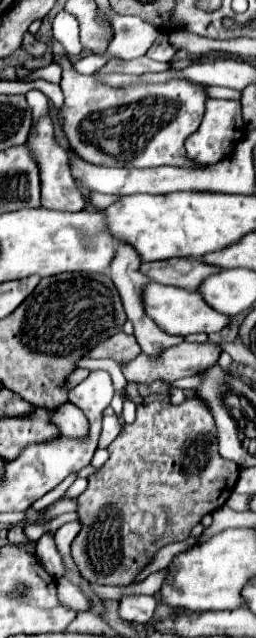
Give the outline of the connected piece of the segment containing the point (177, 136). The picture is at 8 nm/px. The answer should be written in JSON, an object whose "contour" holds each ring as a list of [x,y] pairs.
{"contour":[[[51,37],[51,55],[53,55],[53,63],[57,63],[62,69],[62,77],[60,81],[60,87],[64,95],[64,105],[63,105],[63,119],[65,119],[65,135],[69,139],[69,145],[71,149],[81,155],[81,159],[85,159],[87,163],[95,163],[95,165],[105,165],[105,167],[137,167],[137,169],[145,169],[145,167],[161,167],[161,165],[173,165],[173,167],[207,167],[207,165],[201,165],[193,159],[187,157],[185,153],[185,139],[189,135],[193,135],[205,115],[205,103],[209,99],[207,95],[207,85],[203,83],[193,83],[189,79],[169,79],[165,83],[139,83],[139,85],[127,85],[127,87],[111,87],[111,85],[103,85],[103,83],[97,83],[91,75],[81,75],[73,69],[71,61],[69,61],[69,55],[67,51],[63,49],[63,45]]]}

